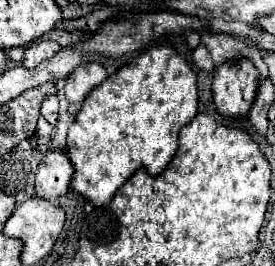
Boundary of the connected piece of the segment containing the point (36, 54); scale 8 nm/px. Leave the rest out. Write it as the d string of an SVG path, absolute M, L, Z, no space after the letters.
M41 41L41 43L33 43L27 51L25 51L25 59L23 59L23 67L33 69L37 67L43 59L51 59L53 55L57 55L61 51L61 45L55 41Z

